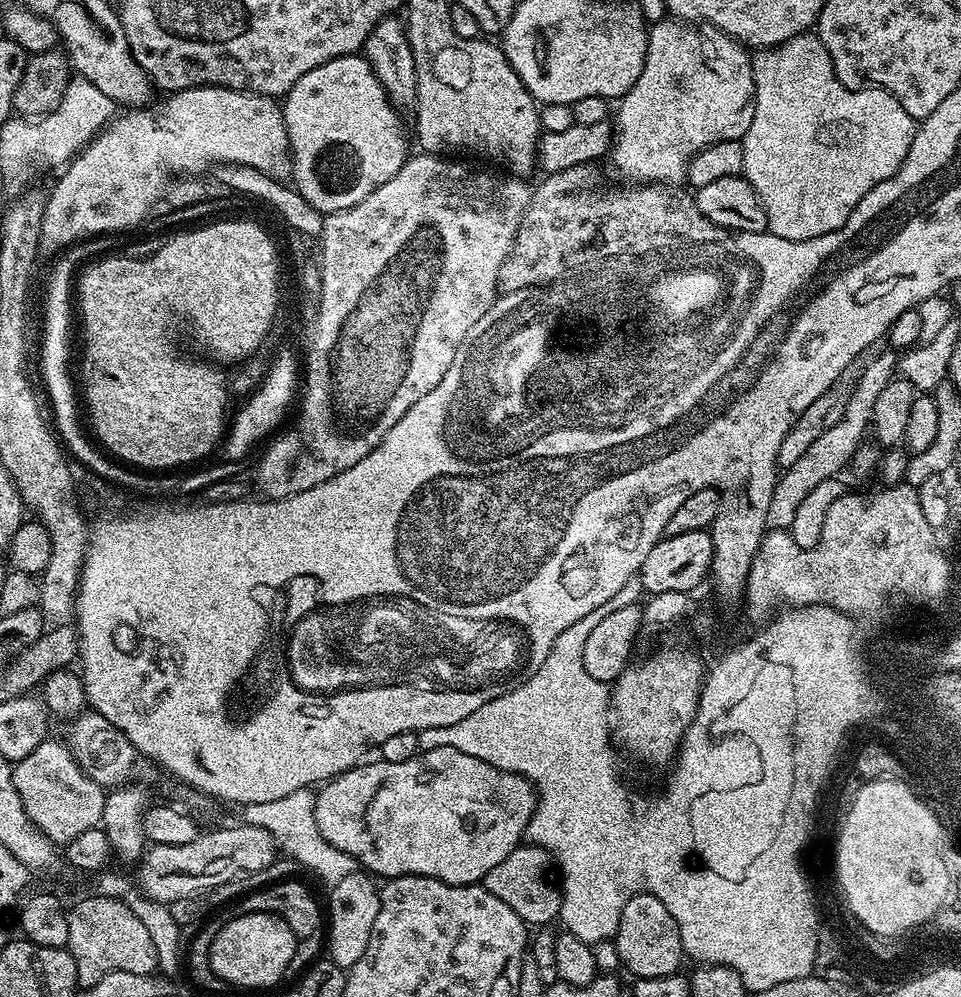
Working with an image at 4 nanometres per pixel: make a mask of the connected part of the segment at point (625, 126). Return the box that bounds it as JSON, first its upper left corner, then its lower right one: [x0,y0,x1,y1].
[610,18,756,186]

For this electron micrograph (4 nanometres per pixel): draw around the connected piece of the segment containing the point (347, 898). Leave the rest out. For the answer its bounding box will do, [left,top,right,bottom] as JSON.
[326,870,380,969]

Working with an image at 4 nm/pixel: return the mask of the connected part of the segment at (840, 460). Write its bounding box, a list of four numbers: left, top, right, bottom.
[764,352,898,530]

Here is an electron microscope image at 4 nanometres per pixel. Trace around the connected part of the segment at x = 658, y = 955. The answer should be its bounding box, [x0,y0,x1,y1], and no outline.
[614,892,686,980]

